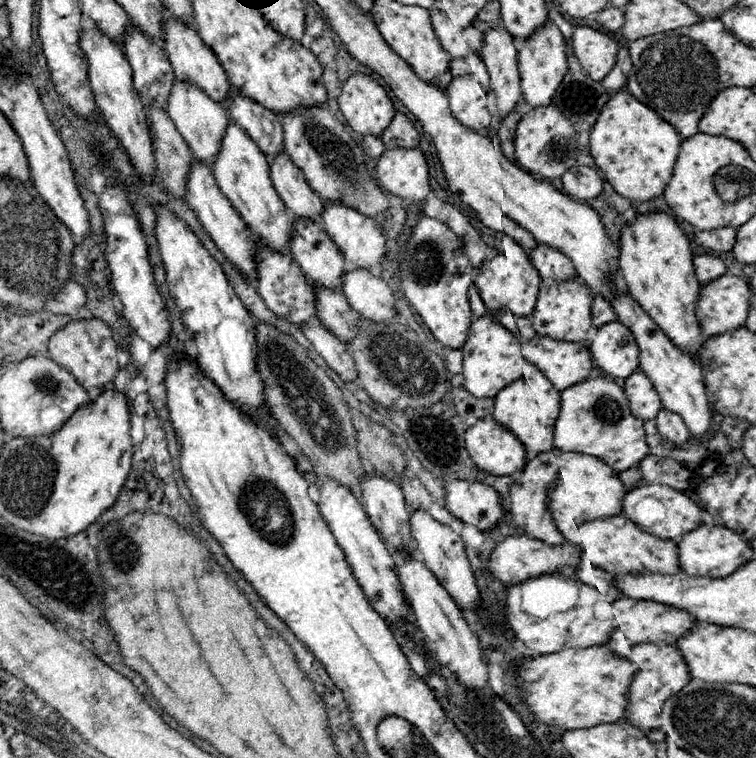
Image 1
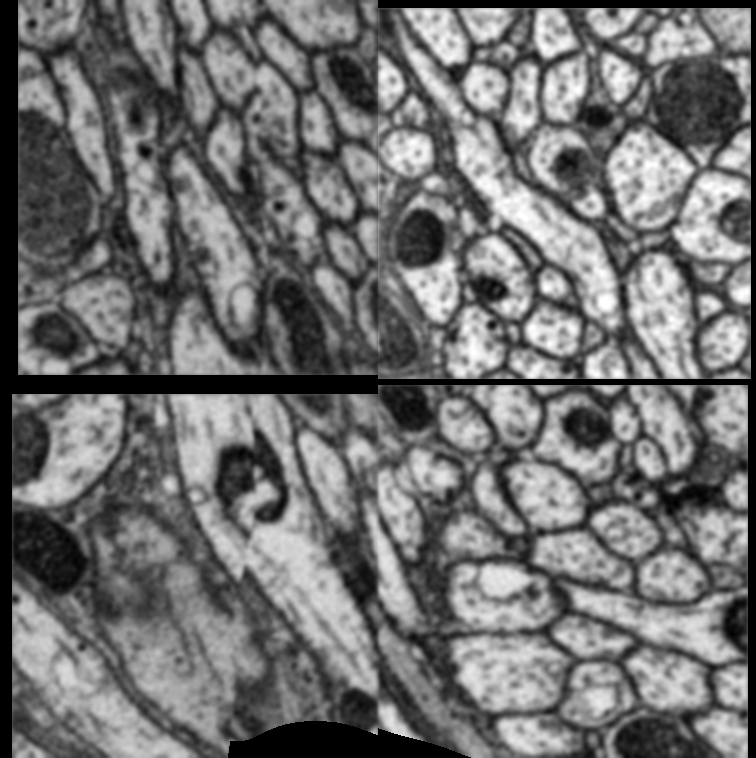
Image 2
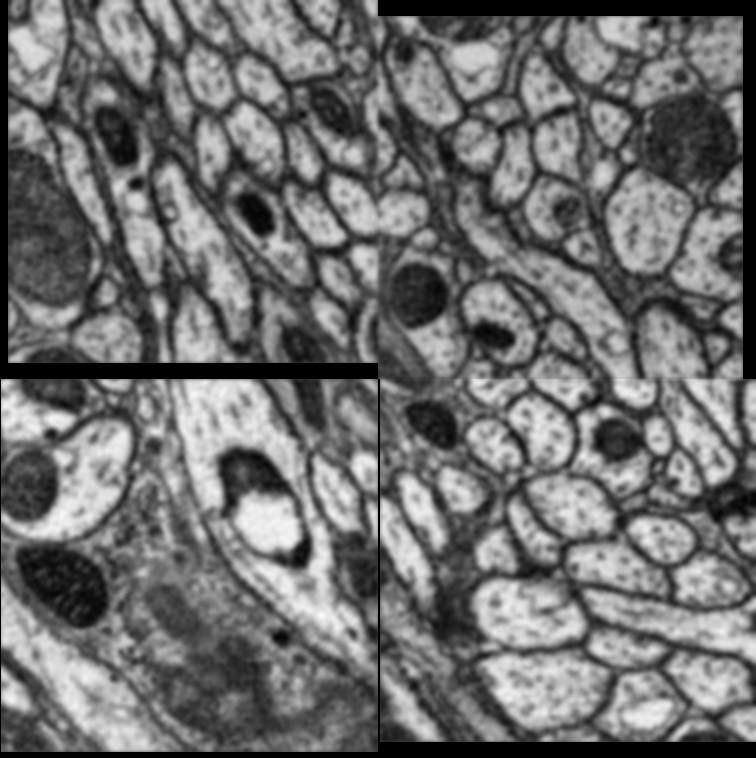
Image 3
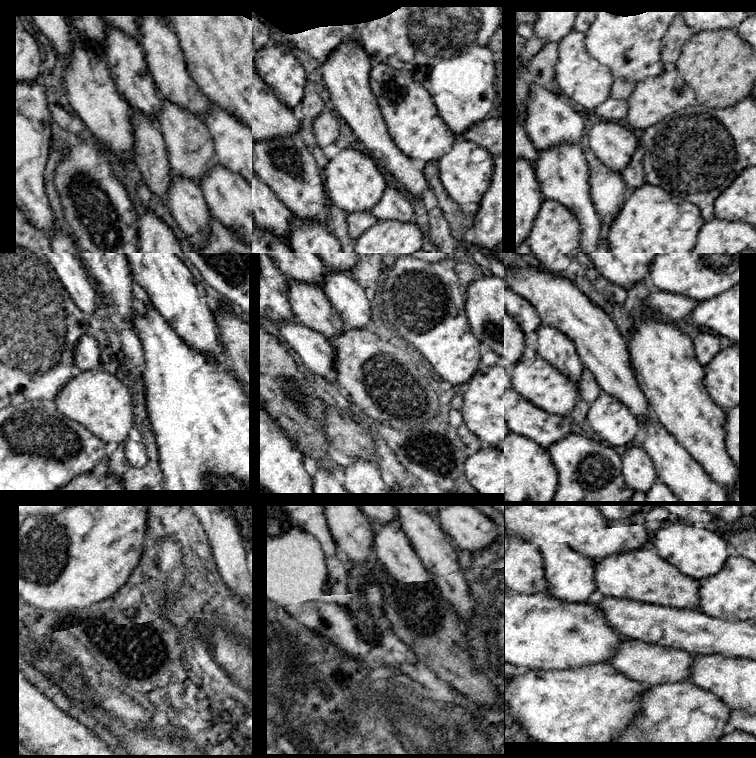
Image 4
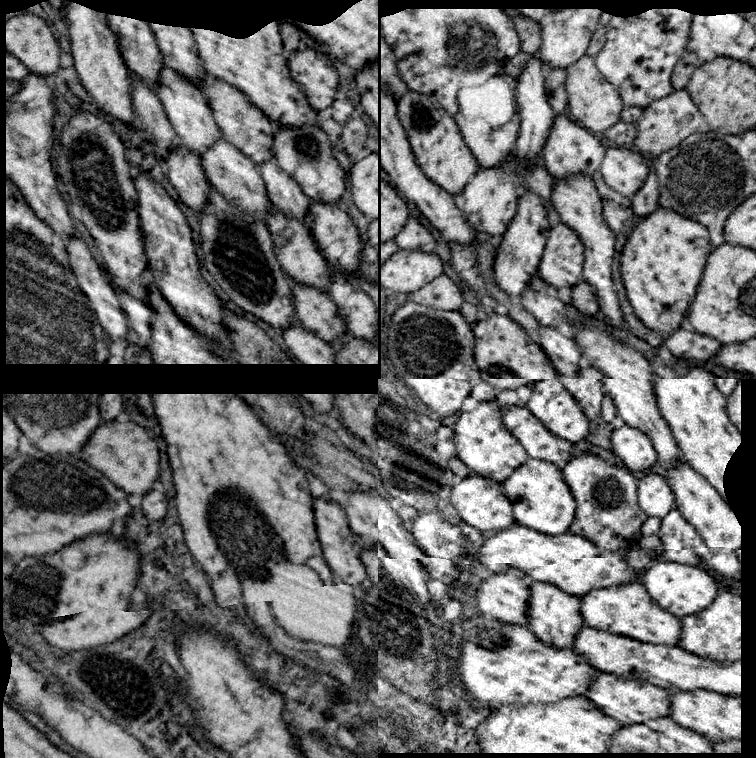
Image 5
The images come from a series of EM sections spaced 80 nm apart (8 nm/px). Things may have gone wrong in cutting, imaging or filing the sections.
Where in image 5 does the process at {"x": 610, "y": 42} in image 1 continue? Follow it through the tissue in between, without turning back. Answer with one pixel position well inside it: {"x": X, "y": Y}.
{"x": 623, "y": 169}

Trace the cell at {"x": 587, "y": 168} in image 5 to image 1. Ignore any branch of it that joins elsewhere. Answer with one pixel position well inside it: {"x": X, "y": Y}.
{"x": 523, "y": 10}

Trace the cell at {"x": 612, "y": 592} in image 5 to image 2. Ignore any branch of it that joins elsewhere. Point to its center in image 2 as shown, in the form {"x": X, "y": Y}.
{"x": 576, "y": 554}

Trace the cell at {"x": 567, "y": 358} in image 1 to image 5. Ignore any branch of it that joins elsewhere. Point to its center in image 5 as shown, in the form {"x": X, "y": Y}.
{"x": 540, "y": 443}

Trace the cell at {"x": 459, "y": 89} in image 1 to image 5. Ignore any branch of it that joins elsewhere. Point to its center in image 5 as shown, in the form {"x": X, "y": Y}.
{"x": 490, "y": 201}

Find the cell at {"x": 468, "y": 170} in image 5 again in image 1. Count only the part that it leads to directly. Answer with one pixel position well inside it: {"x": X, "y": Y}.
{"x": 408, "y": 30}

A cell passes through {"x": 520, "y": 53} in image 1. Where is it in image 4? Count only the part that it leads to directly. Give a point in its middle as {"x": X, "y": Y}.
{"x": 563, "y": 172}

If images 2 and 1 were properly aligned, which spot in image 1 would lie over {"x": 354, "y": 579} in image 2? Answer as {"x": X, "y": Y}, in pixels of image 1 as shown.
{"x": 378, "y": 604}

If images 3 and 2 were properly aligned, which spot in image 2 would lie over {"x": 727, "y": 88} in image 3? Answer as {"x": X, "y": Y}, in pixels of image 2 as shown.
{"x": 740, "y": 55}

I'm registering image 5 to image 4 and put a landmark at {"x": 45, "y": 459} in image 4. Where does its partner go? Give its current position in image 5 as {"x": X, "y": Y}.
{"x": 66, "y": 505}

